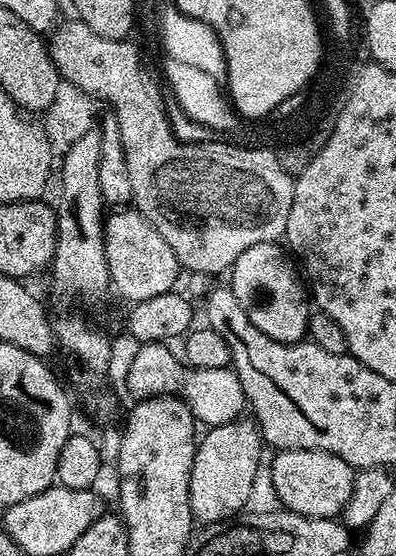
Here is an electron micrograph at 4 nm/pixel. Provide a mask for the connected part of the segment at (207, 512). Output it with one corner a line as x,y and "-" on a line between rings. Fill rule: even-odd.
235,421
220,427
208,427
197,442
190,473
190,505
193,516
204,523
220,525
245,510
256,487
256,458
262,448
262,436
255,422

